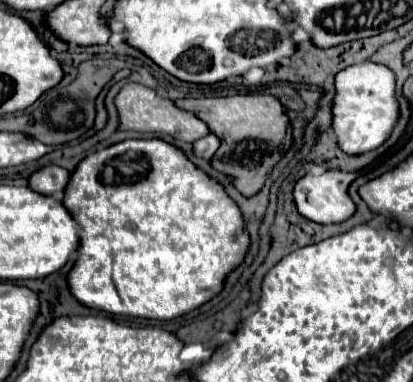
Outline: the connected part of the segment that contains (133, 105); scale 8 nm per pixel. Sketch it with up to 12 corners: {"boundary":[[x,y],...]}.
{"boundary":[[141,83],[115,97],[119,129],[191,141],[205,121]]}

